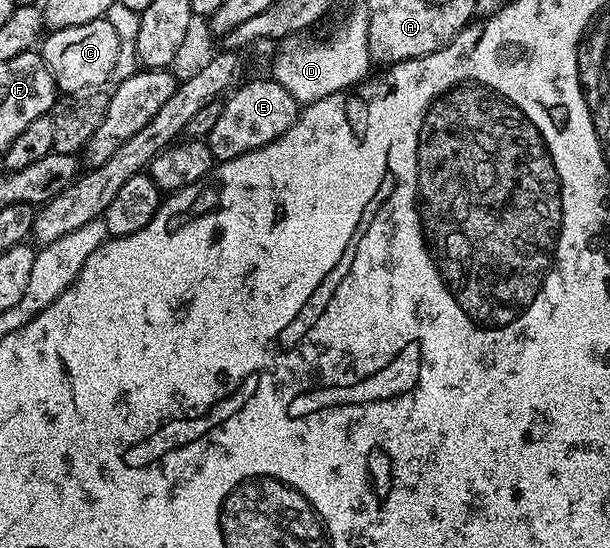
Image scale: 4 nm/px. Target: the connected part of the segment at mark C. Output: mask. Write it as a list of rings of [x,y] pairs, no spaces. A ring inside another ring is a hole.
[[[107,17],[90,20],[90,24],[74,24],[61,30],[51,31],[43,39],[44,63],[56,78],[56,89],[61,95],[75,96],[95,91],[104,81],[109,81],[118,60],[118,32]],[[48,38],[48,39],[47,39]],[[44,46],[44,47],[43,47]]]

